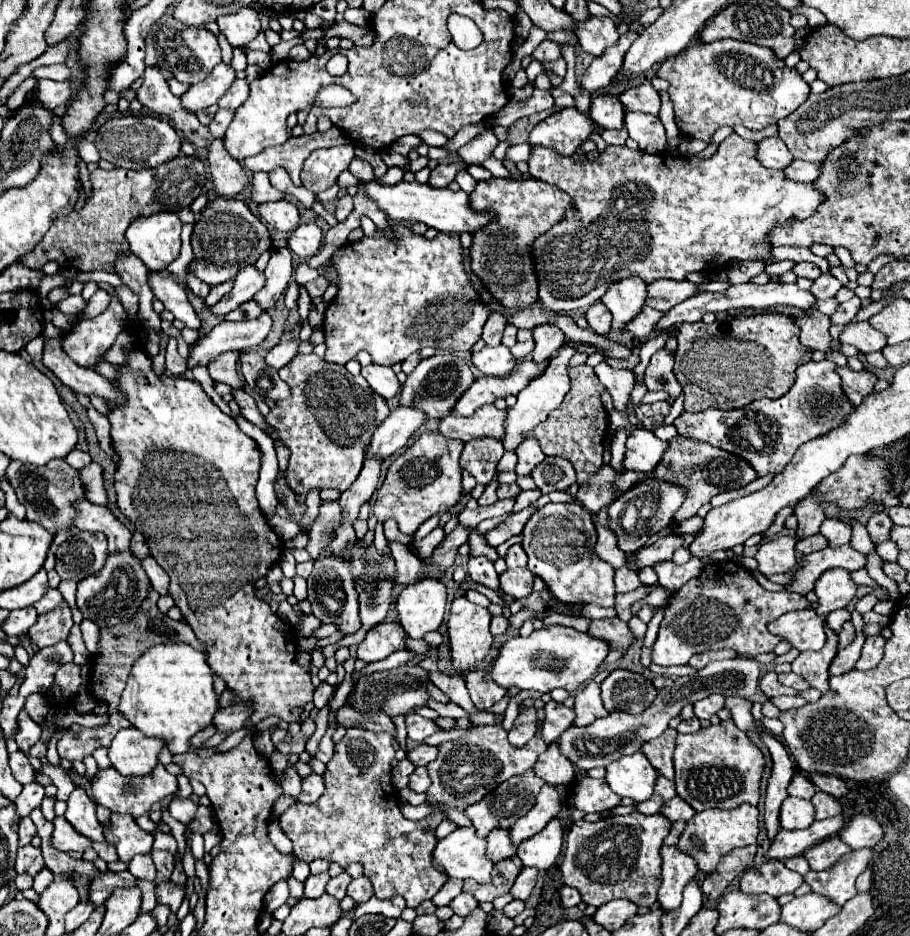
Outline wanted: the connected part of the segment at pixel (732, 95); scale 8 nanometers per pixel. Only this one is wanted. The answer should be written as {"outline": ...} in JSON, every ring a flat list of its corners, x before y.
{"outline":[[739,40,691,44,681,54,667,58,659,66,657,76,671,84,669,96,685,134,705,142,721,126,741,124,751,130,761,130,777,124,777,120,795,112,809,96,809,84,795,68,787,68,771,48]]}

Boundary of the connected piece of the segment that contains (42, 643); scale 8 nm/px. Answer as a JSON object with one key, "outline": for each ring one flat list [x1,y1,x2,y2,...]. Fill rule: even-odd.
{"outline":[[61,602,51,610,51,614,41,614,37,618,37,622,28,631,30,638,39,648,47,648,61,640,67,640,73,626,71,616,71,606,67,602]]}

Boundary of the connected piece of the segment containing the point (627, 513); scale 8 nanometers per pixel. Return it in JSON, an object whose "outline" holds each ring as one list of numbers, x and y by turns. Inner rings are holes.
{"outline":[[645,480,645,482,639,482,635,488,631,488,621,498,617,498,617,502,613,502,607,508,607,514,609,514,607,528,615,532,617,546,623,552,637,552,639,548,643,548,645,542,653,534,657,534,659,530,667,528,673,522,673,512,681,506,683,496,685,494,679,486,657,482,657,480]]}

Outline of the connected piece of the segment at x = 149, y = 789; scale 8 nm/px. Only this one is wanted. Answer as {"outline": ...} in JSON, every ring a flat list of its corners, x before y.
{"outline":[[163,764,155,766,151,774,145,774,145,776,121,776,113,766,107,768,107,770,97,770,95,774,95,780,87,780,85,774,77,774,75,770,67,770,67,774,71,776,73,784,75,786,81,786,85,788,87,796,95,802,95,804,101,804,105,808,109,808,111,812,119,812,119,814,129,814,133,818,141,816,141,814,147,814,151,804,153,802,159,802,161,798,165,798,167,794,175,792,177,790,177,778,173,774,169,774,165,770]]}

